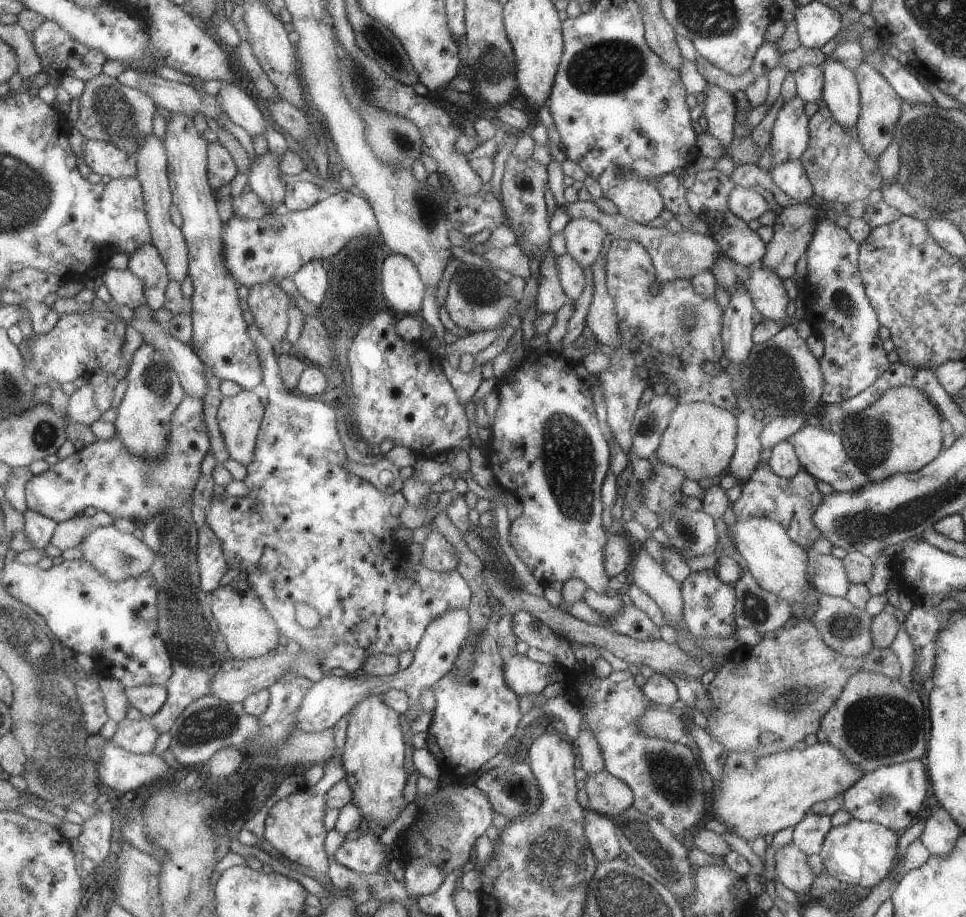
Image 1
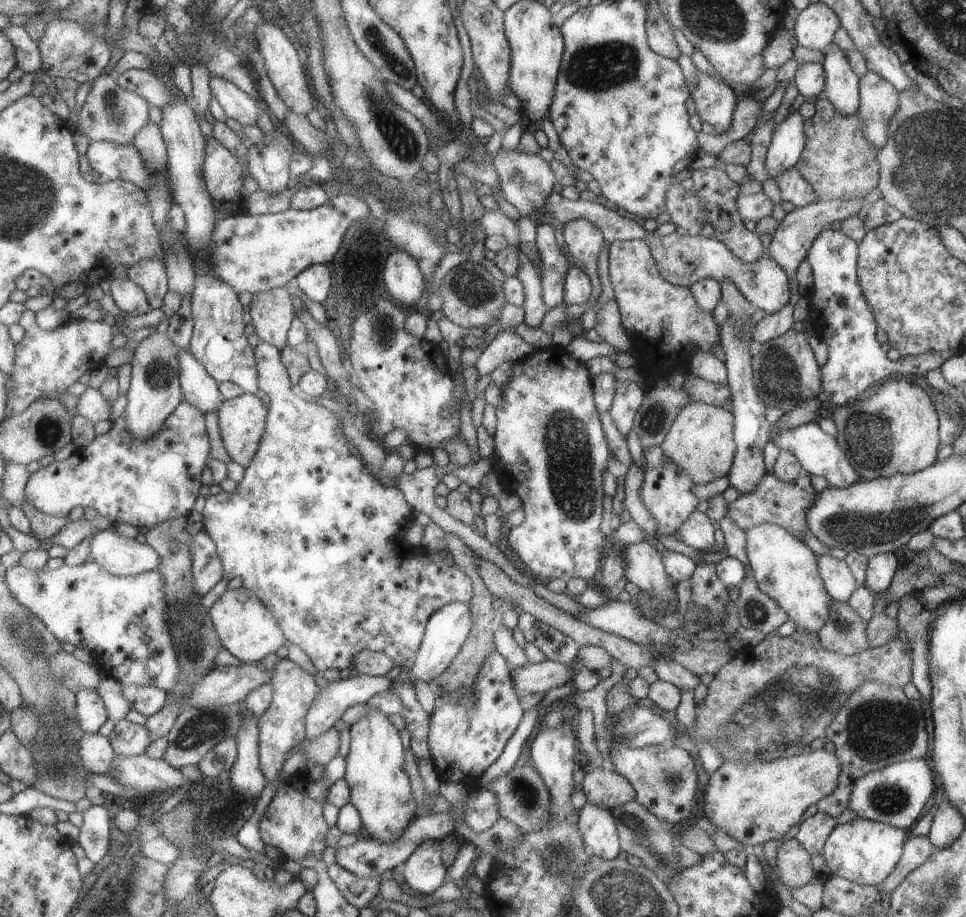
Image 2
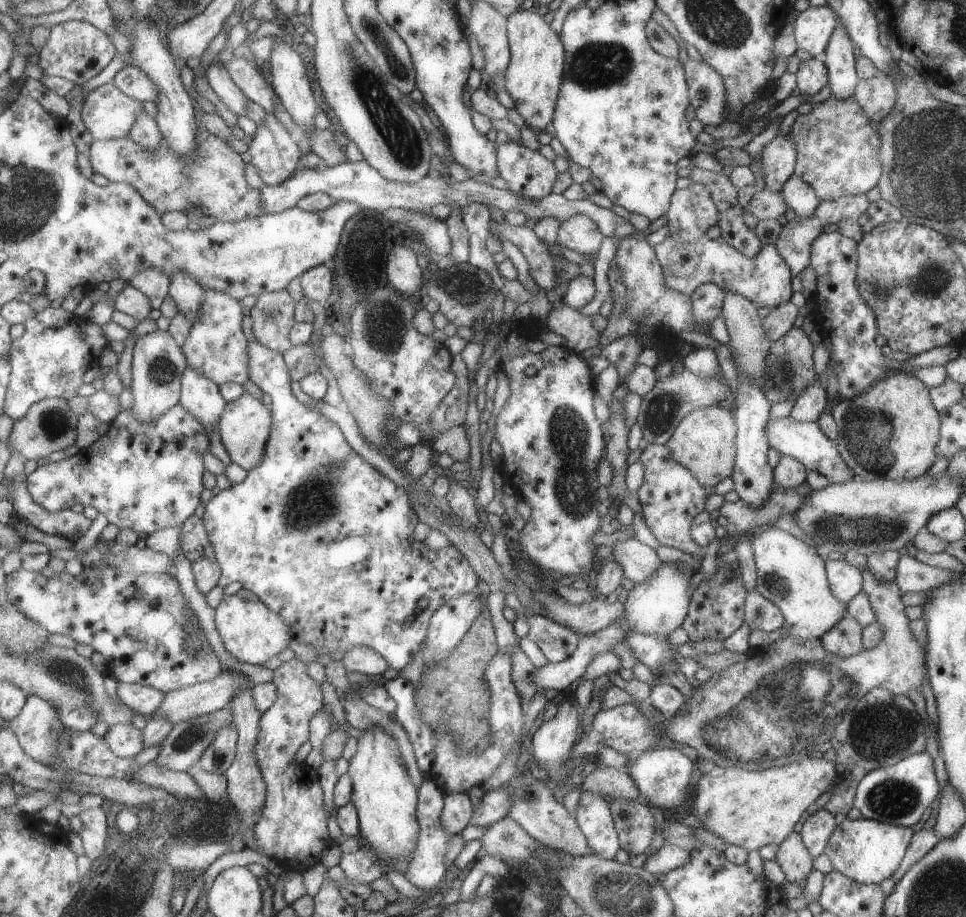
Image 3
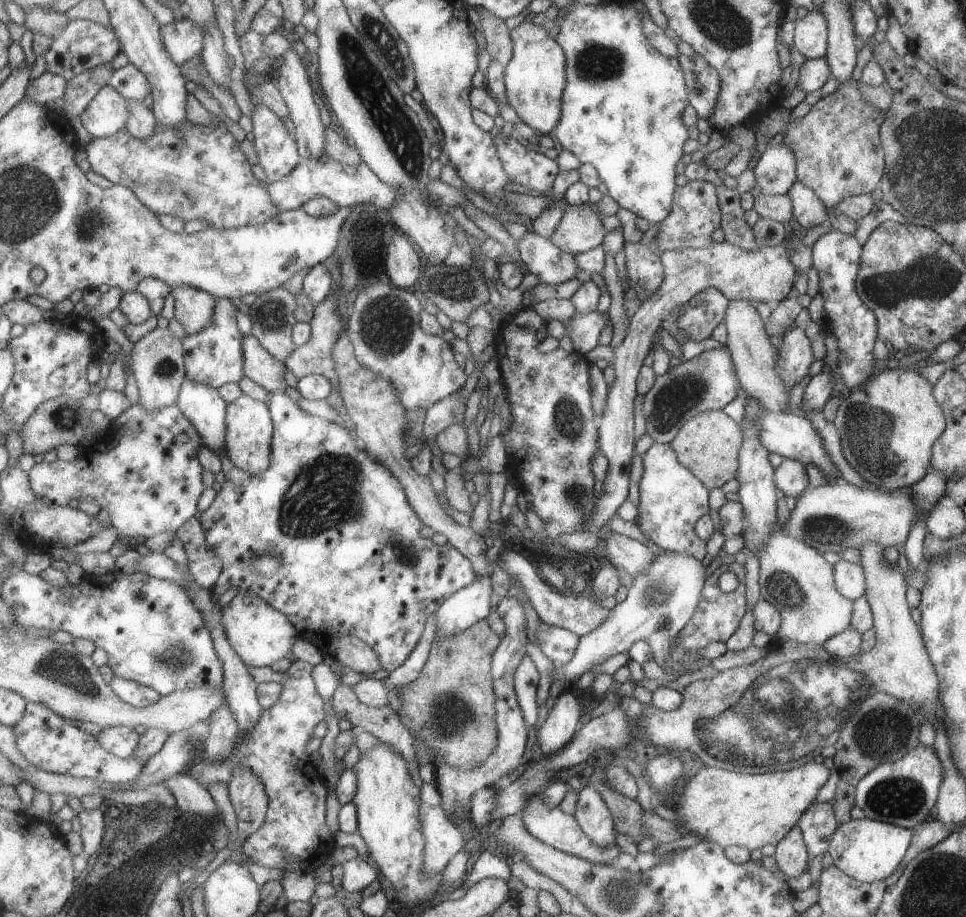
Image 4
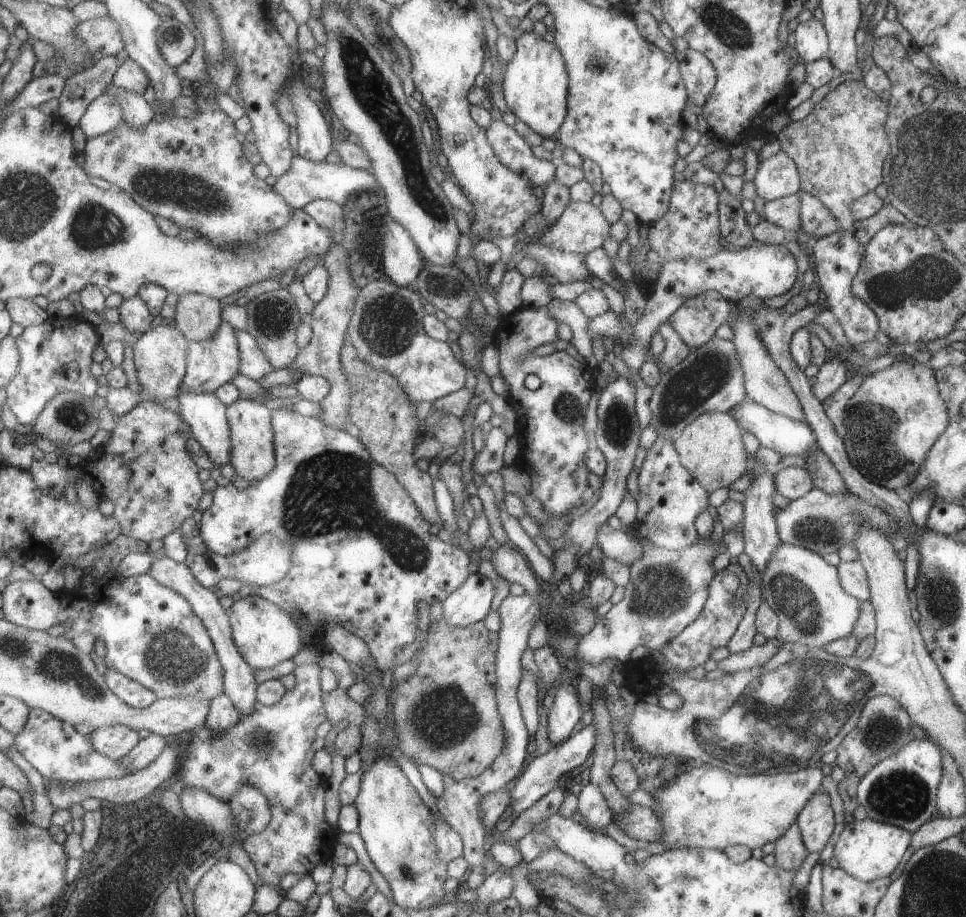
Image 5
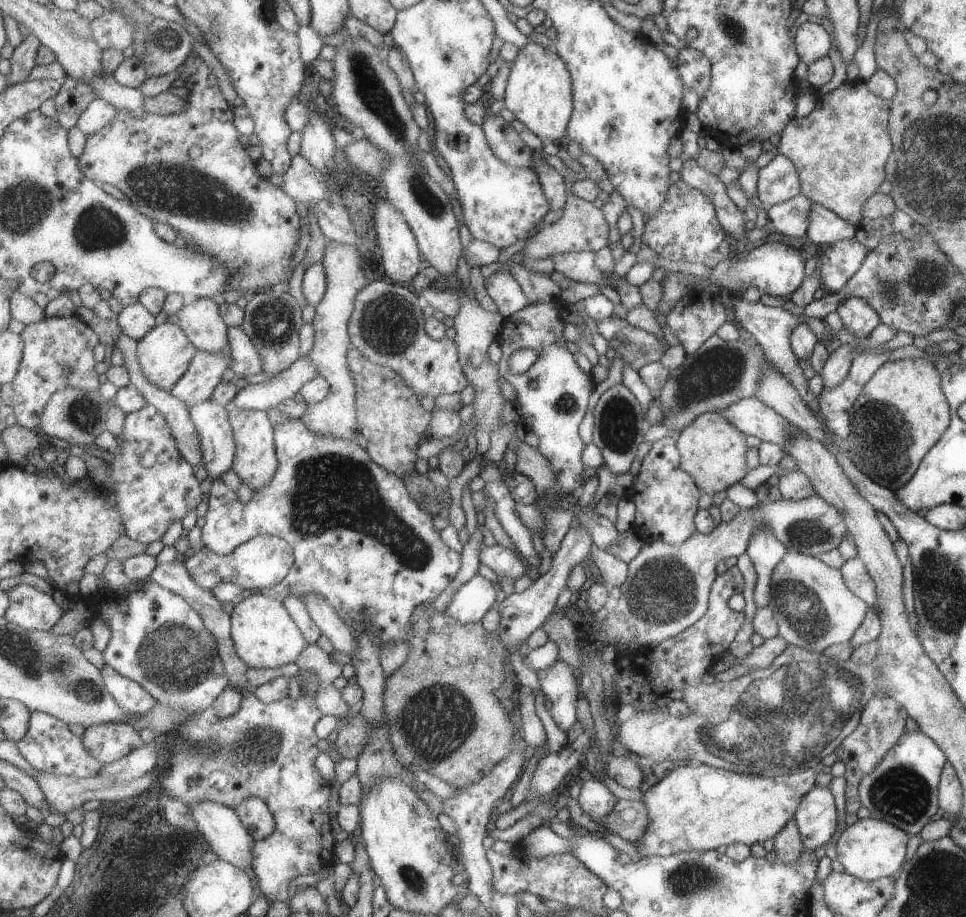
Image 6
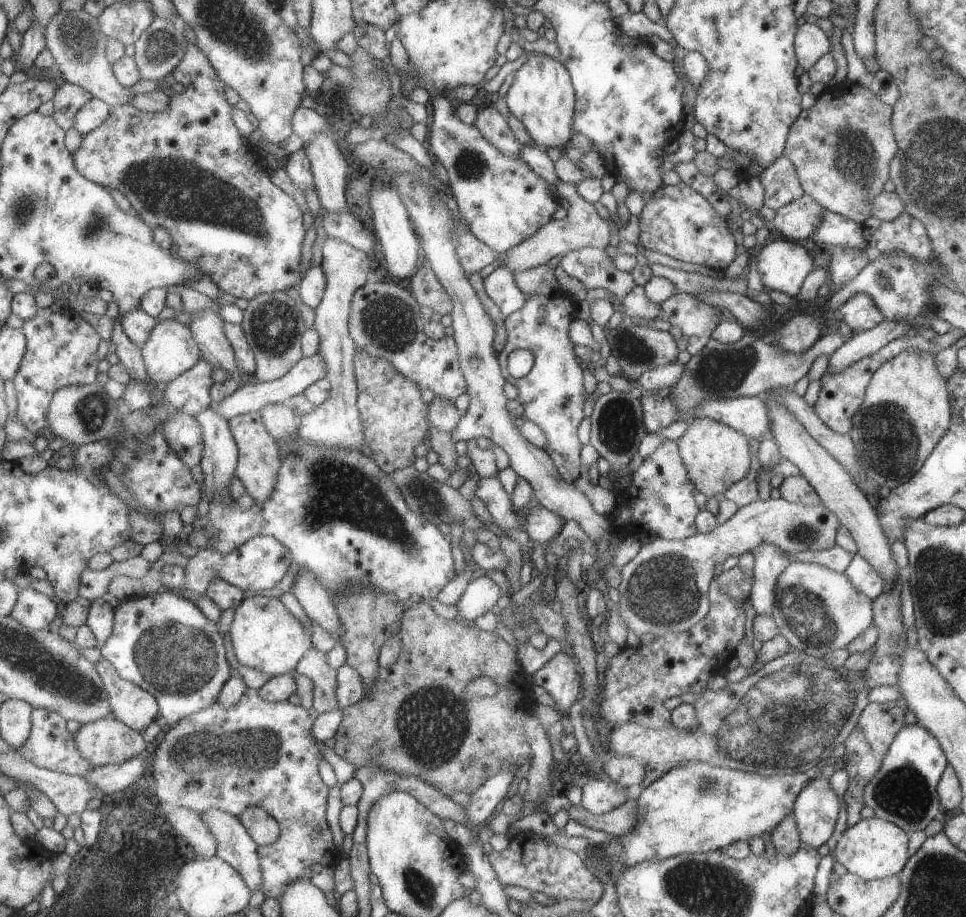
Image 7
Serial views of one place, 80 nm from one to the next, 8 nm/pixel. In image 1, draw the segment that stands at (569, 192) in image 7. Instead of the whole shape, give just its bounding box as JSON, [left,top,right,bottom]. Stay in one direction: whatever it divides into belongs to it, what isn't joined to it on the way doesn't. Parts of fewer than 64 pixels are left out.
[562,218,606,269]

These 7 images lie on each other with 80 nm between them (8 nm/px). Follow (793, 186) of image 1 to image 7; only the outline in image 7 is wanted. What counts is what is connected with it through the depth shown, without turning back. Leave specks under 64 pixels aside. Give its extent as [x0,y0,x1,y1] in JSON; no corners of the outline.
[811,210,869,251]

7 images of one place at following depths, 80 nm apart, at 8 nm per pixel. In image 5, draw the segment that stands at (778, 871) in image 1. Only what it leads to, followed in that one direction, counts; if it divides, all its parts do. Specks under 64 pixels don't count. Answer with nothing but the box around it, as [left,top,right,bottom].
[774,823,808,871]

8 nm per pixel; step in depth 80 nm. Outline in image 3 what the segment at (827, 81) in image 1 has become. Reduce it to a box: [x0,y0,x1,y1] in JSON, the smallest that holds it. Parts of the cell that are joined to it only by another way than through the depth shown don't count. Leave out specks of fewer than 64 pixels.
[822,20,858,100]

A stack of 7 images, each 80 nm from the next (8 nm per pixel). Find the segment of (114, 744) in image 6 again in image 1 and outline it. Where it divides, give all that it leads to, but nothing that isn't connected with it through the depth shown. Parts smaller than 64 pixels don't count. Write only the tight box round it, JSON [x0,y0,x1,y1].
[111,716,161,755]

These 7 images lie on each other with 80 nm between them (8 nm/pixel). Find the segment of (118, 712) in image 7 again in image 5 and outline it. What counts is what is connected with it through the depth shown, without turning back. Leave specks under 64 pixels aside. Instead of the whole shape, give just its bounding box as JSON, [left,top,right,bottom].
[105,669,158,709]

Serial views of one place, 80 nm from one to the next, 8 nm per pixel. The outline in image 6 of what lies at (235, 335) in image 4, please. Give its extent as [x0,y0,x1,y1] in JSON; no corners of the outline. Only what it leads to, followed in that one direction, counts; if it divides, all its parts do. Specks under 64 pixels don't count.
[170,350,232,407]

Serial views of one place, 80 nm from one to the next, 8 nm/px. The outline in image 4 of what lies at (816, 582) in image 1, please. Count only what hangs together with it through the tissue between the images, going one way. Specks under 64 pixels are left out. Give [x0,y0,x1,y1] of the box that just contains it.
[833,559,864,601]

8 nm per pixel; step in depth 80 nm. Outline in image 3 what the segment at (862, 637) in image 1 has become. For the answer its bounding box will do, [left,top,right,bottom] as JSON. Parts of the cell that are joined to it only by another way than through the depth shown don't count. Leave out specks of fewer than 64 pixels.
[820,612,862,657]

